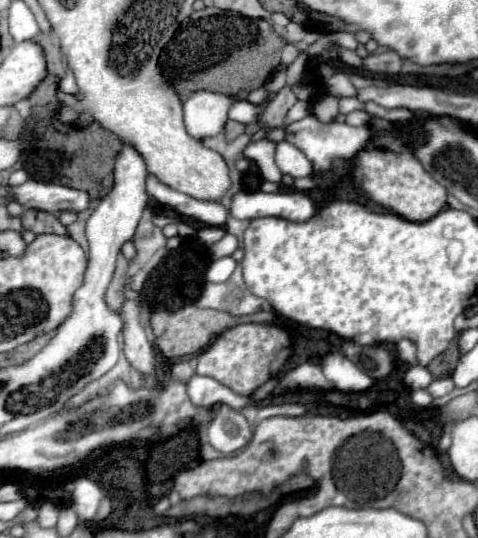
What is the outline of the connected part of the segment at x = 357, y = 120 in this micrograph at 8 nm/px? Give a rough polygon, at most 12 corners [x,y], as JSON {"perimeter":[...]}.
{"perimeter":[[364,110],[350,112],[344,122],[350,126],[366,126],[370,122]]}

